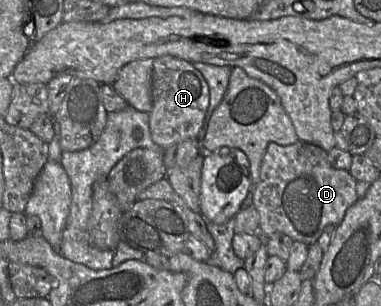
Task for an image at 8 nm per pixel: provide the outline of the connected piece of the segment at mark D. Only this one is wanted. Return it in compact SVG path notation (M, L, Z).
M300 140L287 146L270 143L262 158L259 182L252 193L253 206L259 215L258 234L266 239L274 233L283 233L307 246L317 243L325 227L337 226L347 209L359 199L356 183L348 170L333 168L327 152L316 145Z

